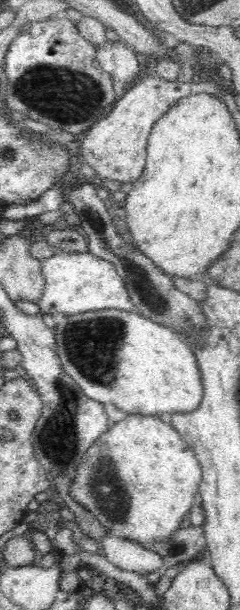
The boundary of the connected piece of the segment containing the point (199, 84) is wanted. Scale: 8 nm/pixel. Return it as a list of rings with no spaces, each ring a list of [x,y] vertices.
[[[150,71],[148,76],[139,78],[126,93],[114,103],[114,109],[98,119],[86,131],[81,145],[86,170],[94,173],[104,181],[119,181],[125,186],[131,185],[142,175],[146,165],[147,143],[154,124],[180,99],[194,95],[194,93],[211,93],[218,97],[220,83],[212,80],[192,82],[166,81]]]

